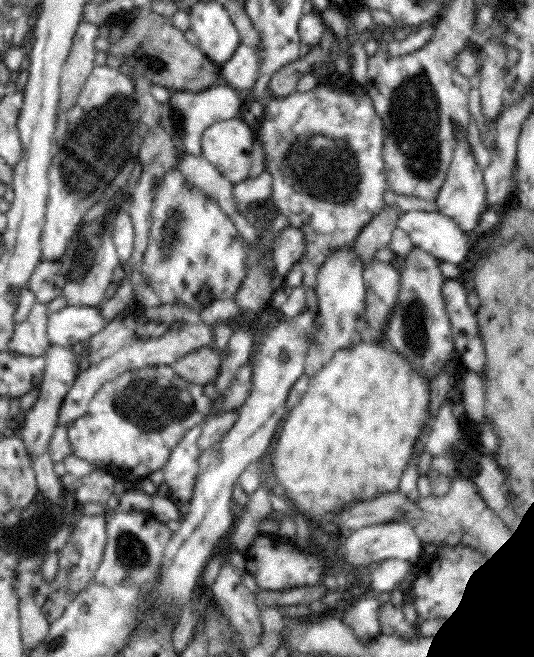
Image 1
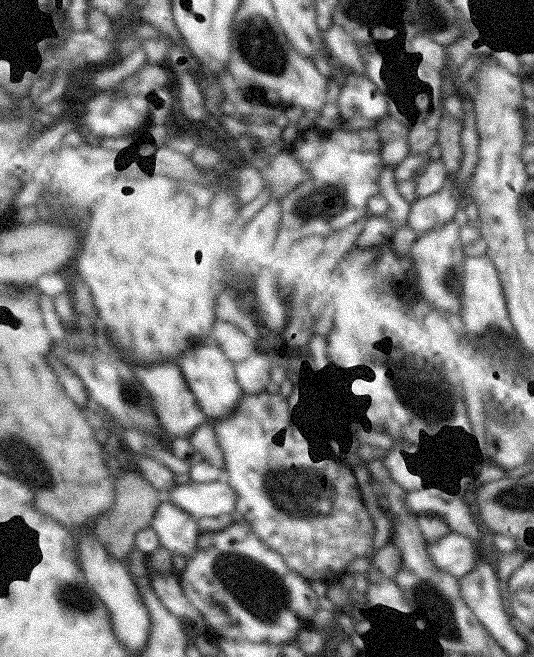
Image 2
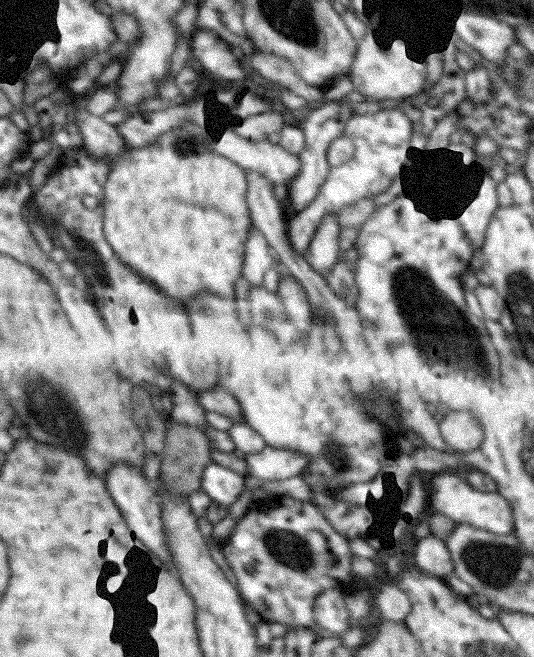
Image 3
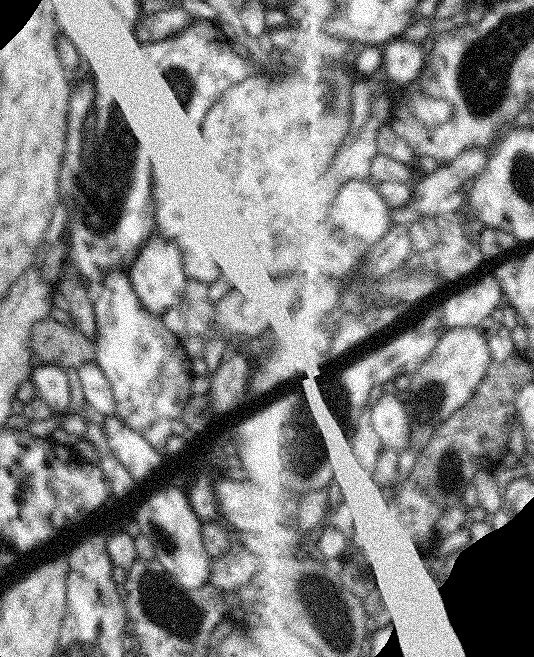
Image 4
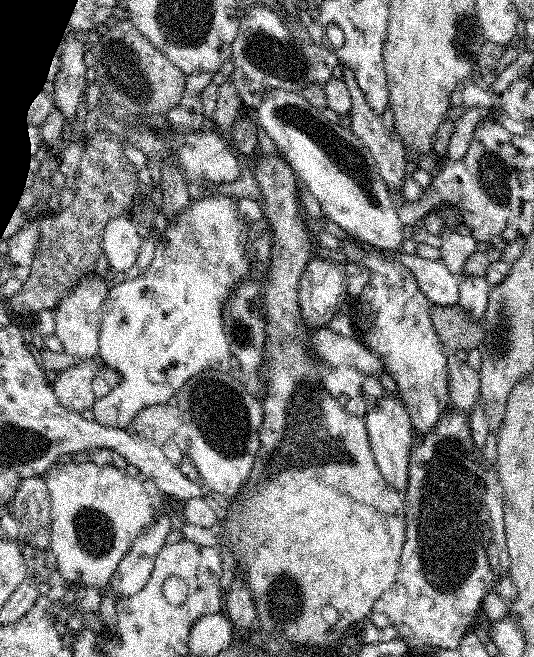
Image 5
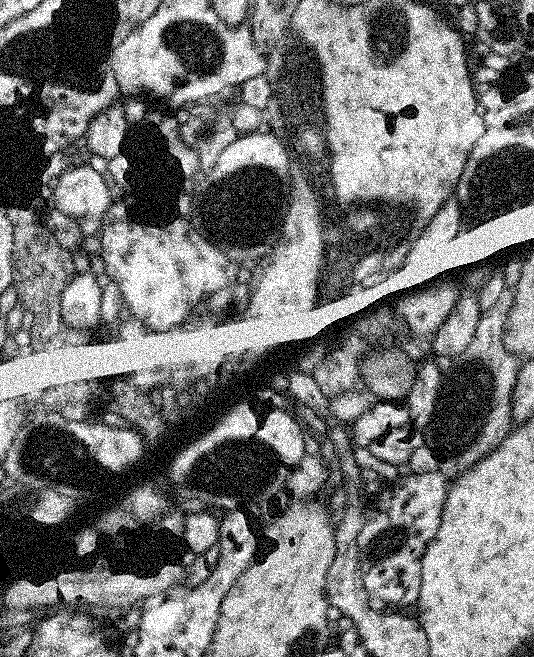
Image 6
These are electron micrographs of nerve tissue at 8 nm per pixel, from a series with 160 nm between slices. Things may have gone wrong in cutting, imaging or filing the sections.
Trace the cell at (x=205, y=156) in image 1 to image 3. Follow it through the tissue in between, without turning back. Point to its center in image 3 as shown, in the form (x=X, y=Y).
(x=462, y=432)

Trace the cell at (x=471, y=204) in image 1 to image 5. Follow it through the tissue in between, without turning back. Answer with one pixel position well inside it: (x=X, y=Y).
(x=472, y=298)

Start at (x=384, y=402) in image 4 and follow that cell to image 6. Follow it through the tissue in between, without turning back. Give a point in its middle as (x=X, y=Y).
(x=80, y=308)

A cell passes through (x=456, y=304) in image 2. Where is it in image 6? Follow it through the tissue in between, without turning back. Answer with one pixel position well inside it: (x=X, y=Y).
(x=105, y=132)

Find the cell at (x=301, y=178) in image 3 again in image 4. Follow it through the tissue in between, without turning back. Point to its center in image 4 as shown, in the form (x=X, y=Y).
(x=440, y=192)

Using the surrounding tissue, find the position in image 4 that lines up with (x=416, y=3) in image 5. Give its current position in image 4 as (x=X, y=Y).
(x=36, y=624)

